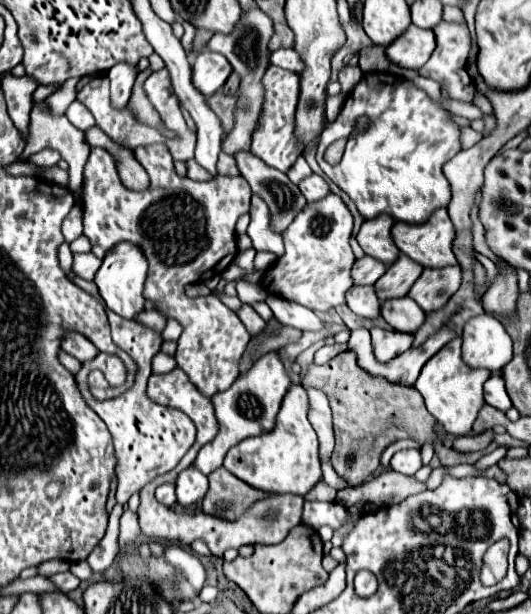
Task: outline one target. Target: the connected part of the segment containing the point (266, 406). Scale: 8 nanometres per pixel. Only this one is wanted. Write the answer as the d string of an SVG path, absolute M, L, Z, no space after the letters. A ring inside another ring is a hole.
M273 351L273 353L265 353L263 357L259 357L255 361L255 367L245 377L237 377L237 381L227 391L215 393L211 397L211 401L215 405L219 433L211 443L201 447L201 451L195 459L195 467L201 473L209 475L211 471L215 471L217 467L223 465L223 459L233 445L237 445L245 437L253 437L253 435L273 429L275 415L277 415L281 401L283 401L285 393L289 391L289 387L291 387L291 379L285 371L285 365L281 363L279 355Z

